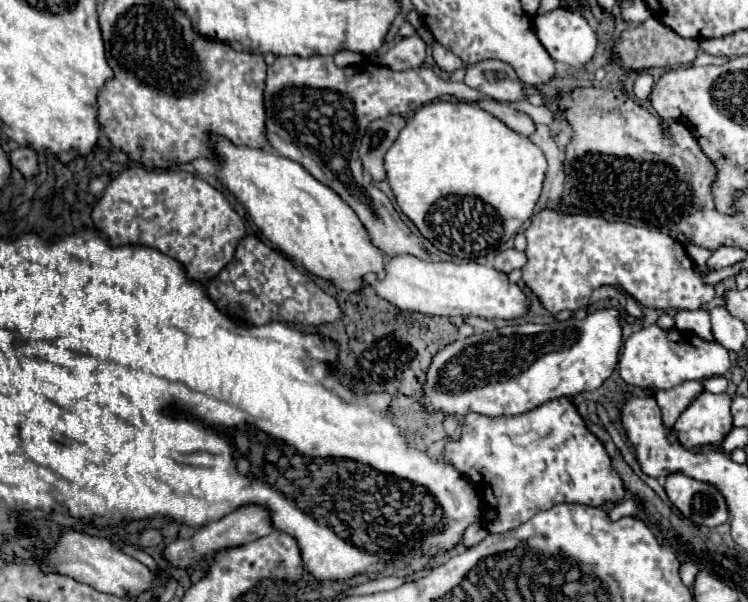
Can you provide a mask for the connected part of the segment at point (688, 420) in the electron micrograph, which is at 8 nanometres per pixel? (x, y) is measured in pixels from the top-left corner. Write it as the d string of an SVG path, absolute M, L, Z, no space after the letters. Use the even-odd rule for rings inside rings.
M702 392L678 418L676 434L682 446L718 446L732 430L732 400L728 394Z

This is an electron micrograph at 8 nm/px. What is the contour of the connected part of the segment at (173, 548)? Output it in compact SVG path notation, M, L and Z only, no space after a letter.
M242 506L234 512L230 512L228 516L224 516L222 520L216 520L216 522L210 522L202 528L198 528L194 532L192 538L186 538L186 540L174 540L170 542L164 550L162 550L162 558L176 566L176 568L190 568L194 564L198 564L202 558L206 558L208 554L210 556L216 556L220 550L228 550L228 548L238 548L238 546L244 546L252 540L258 540L266 534L270 534L274 528L272 528L272 522L270 522L270 512L264 510L262 506Z

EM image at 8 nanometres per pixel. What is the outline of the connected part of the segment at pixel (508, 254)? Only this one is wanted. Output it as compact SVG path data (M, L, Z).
M514 248L500 252L496 256L496 260L494 260L494 268L500 270L500 272L504 272L504 274L508 274L512 270L520 270L524 264L526 264L526 254L518 252Z

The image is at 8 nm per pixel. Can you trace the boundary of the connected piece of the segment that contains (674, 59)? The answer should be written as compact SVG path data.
M648 18L646 22L628 28L622 32L614 52L620 58L620 62L628 70L642 70L642 68L654 68L654 66L668 66L668 64L690 64L700 50L700 44L692 38L682 38L678 36L672 28L664 26L656 18Z

